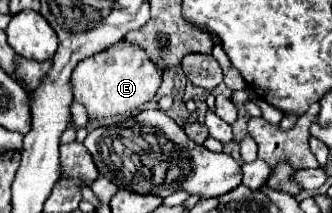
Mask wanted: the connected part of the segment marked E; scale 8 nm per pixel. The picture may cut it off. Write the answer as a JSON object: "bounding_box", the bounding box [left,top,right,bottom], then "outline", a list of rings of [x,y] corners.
{"bounding_box":[70,42,162,120],"outline":[[[118,42],[114,48],[78,62],[70,82],[74,102],[84,104],[88,120],[100,120],[108,116],[124,116],[150,102],[162,82],[162,70],[154,68],[142,48],[128,42]]]}

